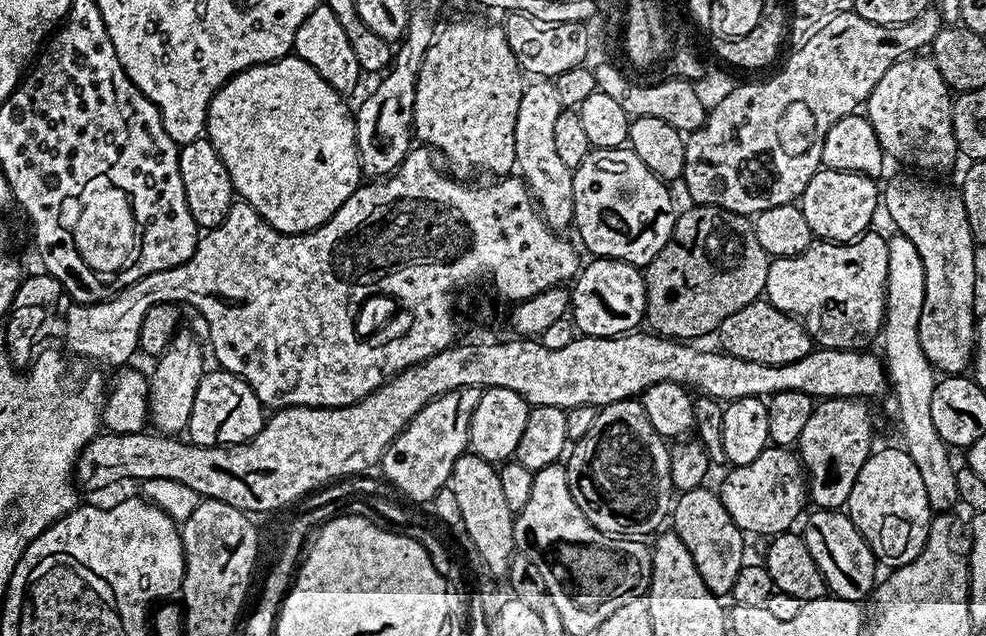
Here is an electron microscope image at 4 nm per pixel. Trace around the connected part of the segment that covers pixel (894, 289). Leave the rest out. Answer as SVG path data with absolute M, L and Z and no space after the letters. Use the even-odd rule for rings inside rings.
M899 234L887 237L888 242L888 290L886 293L883 359L889 379L896 386L896 412L900 415L900 430L904 434L903 447L910 454L918 474L922 474L922 486L926 486L926 498L933 513L953 511L960 504L957 465L952 464L953 453L949 445L934 430L934 418L930 418L930 402L938 383L937 369L926 358L922 342L918 340L918 318L922 318L922 302L926 290L926 278L922 258L910 238Z

